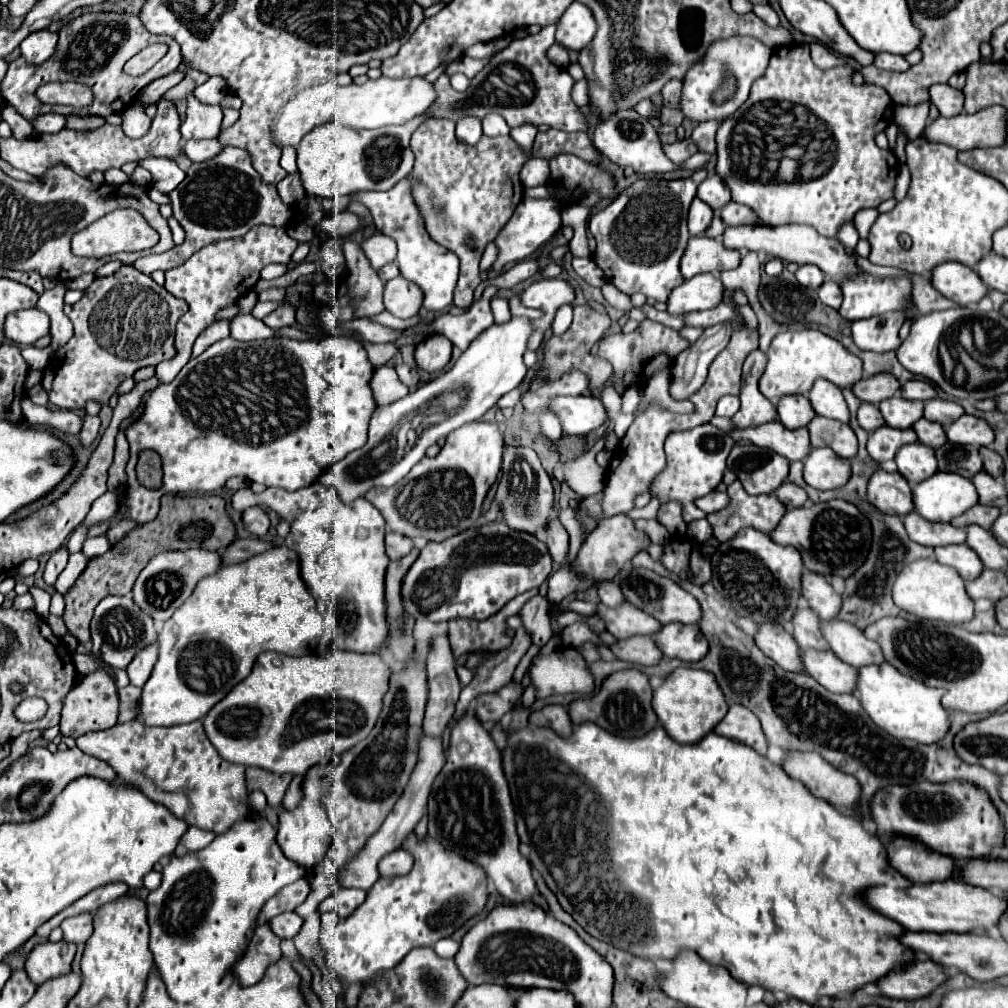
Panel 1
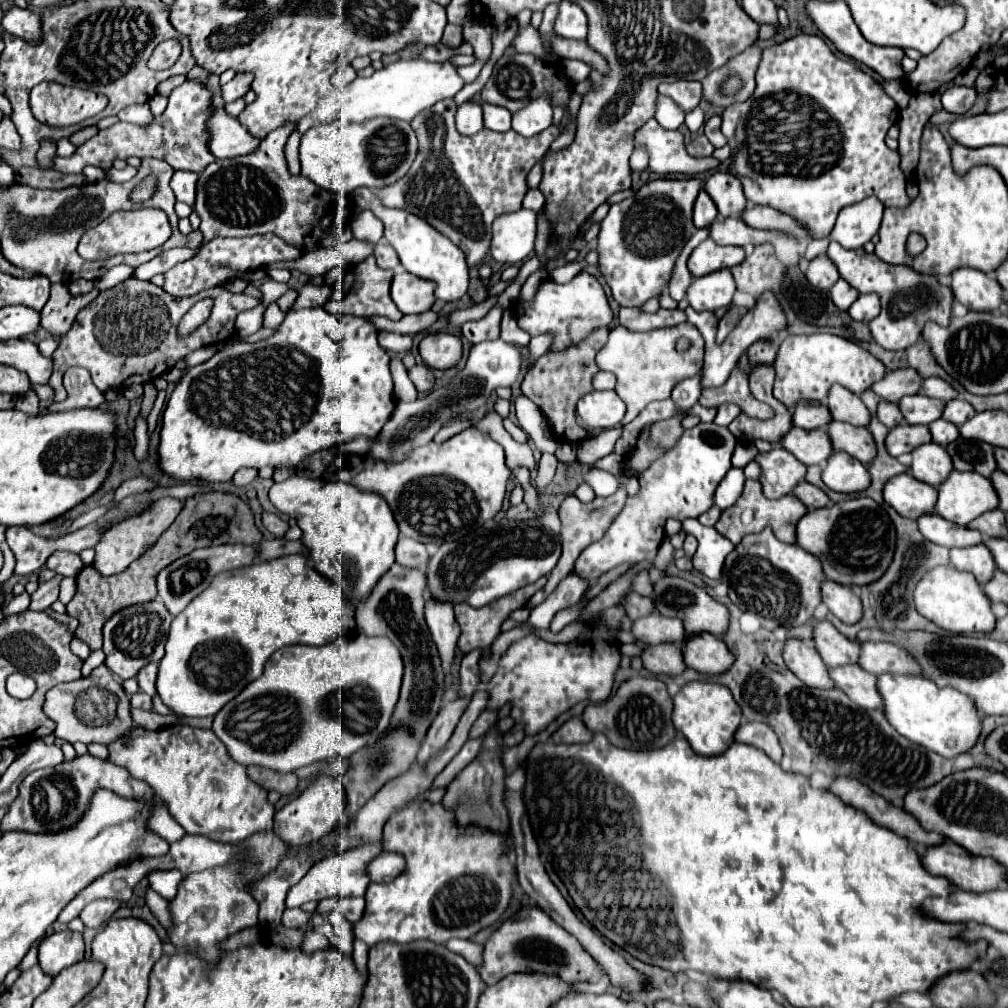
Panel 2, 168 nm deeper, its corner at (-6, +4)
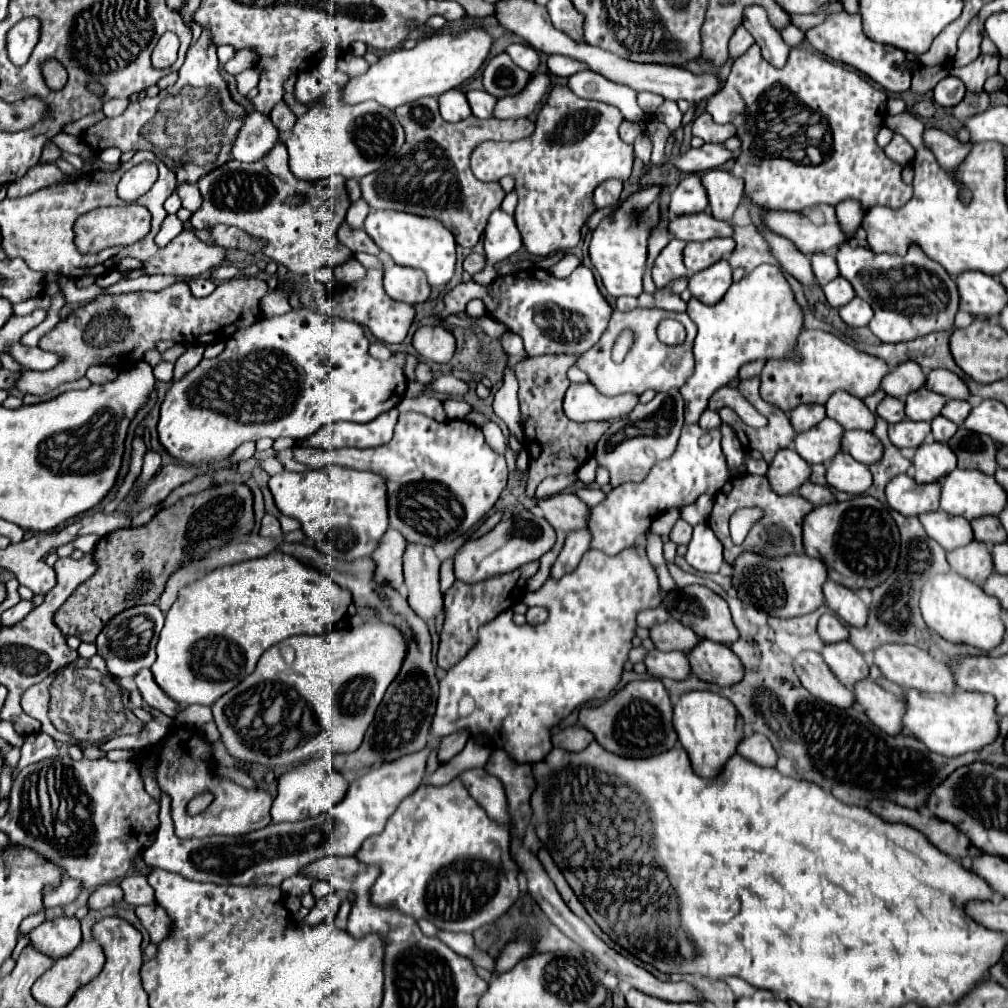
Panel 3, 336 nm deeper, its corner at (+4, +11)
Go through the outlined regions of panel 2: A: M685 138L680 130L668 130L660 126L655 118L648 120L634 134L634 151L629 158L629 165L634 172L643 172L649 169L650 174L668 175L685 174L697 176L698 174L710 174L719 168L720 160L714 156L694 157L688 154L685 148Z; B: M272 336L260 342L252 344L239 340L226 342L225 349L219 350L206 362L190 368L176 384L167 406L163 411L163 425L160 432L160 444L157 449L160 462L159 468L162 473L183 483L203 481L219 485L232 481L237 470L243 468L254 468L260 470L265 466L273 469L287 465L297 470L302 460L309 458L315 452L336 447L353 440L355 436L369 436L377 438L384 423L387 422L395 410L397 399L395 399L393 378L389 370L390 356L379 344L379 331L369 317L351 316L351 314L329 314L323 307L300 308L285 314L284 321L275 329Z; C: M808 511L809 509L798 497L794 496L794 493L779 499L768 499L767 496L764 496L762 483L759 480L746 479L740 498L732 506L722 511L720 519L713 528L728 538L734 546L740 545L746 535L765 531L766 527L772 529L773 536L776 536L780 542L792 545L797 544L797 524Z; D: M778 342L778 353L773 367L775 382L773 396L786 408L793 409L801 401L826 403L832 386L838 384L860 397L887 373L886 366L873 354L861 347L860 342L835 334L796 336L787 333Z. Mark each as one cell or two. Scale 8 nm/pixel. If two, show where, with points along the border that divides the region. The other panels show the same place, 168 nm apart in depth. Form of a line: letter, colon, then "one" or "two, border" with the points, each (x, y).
A: two, border (636, 146), (640, 145), (647, 152), (648, 168)
B: one
C: one
D: one

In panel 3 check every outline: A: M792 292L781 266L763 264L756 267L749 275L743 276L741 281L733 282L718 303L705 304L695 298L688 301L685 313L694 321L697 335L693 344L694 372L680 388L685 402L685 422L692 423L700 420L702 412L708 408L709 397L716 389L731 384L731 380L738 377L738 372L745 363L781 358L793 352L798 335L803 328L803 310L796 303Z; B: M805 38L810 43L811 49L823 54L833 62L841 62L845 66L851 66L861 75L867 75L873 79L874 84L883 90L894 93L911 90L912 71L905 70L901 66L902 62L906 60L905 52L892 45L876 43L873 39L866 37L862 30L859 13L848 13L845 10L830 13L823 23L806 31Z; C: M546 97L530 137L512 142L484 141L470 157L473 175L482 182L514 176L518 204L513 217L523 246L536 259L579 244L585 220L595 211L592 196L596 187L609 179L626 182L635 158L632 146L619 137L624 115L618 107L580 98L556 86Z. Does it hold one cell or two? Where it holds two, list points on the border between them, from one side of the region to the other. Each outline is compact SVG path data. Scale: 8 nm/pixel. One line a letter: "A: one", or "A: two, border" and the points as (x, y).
A: one
B: one
C: one

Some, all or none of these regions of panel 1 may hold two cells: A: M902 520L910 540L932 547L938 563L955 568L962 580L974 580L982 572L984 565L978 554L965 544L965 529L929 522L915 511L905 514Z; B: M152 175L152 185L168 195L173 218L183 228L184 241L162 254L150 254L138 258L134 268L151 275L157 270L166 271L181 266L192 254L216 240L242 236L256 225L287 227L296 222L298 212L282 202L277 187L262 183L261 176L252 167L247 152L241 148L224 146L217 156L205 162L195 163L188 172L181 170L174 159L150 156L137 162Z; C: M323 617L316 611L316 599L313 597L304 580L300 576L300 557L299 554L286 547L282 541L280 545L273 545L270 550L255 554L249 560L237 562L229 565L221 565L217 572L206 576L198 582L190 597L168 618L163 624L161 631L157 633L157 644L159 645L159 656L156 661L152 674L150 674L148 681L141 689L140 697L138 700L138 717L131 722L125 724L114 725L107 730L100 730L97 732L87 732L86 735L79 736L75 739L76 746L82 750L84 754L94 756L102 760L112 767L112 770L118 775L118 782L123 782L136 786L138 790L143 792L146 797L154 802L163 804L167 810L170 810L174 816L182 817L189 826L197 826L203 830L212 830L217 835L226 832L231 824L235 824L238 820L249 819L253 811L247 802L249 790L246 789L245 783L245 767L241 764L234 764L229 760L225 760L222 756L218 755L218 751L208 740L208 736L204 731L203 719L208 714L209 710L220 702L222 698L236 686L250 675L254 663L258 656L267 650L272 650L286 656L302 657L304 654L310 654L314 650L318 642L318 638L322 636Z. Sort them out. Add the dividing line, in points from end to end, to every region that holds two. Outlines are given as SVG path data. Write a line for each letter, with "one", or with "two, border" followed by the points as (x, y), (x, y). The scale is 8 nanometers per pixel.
A: two, border (964, 543), (940, 545), (933, 548)
B: two, border (185, 172), (182, 181), (166, 194)
C: two, border (136, 719), (151, 726), (168, 726), (202, 719)

